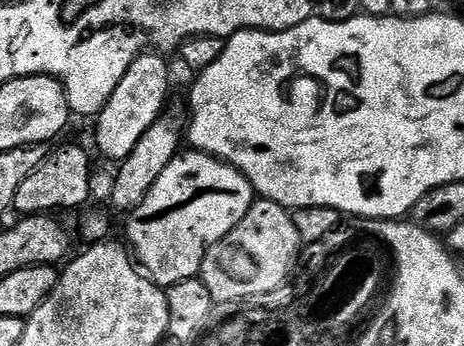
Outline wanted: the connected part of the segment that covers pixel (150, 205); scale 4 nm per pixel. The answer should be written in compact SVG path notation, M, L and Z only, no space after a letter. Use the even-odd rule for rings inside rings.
M181 151L174 159L170 159L170 167L166 167L166 171L158 175L158 183L150 187L146 199L142 199L142 203L138 203L138 207L127 214L127 244L135 260L142 266L143 272L157 285L167 287L174 283L182 283L182 279L190 279L199 274L204 256L208 254L210 247L214 247L214 243L230 235L230 231L234 231L234 227L242 223L246 211L250 211L253 200L252 184L233 165L227 165L208 153Z

